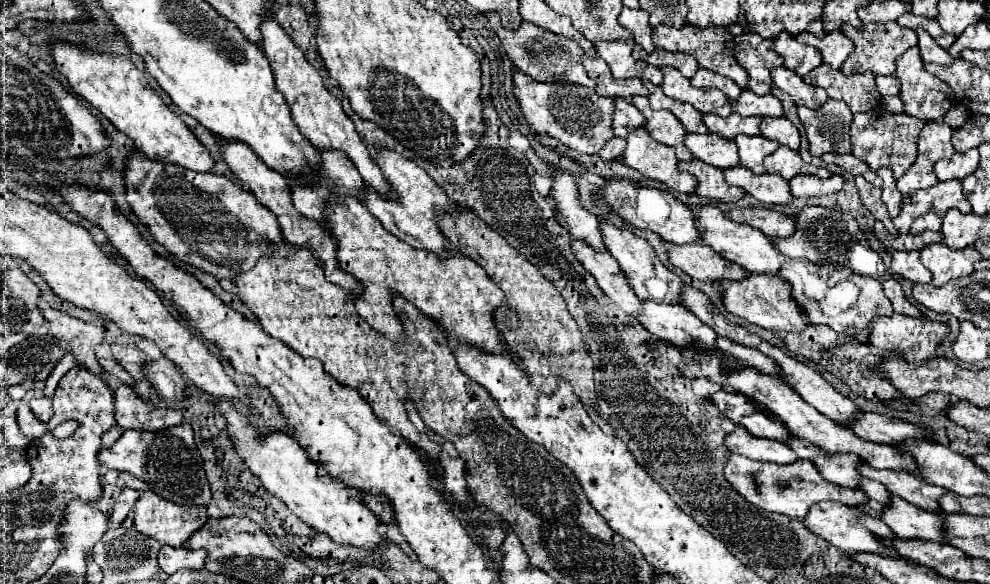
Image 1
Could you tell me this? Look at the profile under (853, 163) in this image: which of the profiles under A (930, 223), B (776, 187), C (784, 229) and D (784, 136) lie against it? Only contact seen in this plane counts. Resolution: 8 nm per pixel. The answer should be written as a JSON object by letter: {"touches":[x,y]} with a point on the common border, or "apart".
{"A":"apart","B":"apart","C":"apart","D":"apart"}

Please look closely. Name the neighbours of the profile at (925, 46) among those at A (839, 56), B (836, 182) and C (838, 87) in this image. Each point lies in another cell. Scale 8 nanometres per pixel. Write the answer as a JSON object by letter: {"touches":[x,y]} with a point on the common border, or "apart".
{"A":"apart","B":"apart","C":"apart"}

